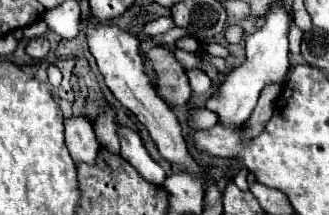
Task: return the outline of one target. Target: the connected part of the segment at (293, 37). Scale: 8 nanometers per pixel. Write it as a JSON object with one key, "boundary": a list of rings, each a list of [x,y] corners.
{"boundary":[[[294,17],[290,21],[290,33],[288,33],[288,39],[290,39],[290,53],[298,55],[300,53],[300,39],[302,39],[302,29],[296,27],[294,23]]]}

